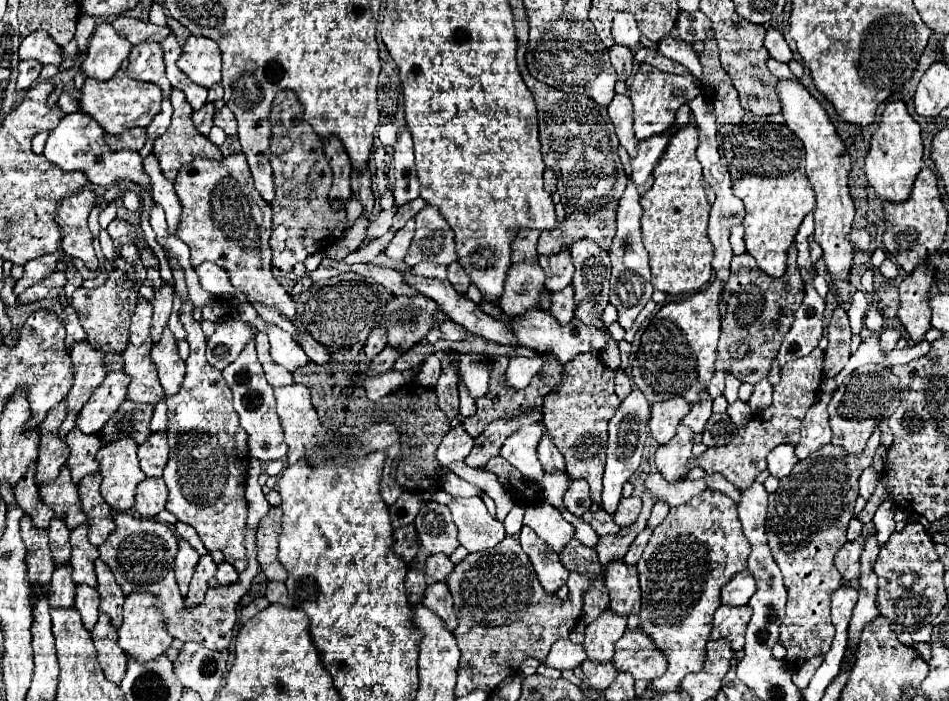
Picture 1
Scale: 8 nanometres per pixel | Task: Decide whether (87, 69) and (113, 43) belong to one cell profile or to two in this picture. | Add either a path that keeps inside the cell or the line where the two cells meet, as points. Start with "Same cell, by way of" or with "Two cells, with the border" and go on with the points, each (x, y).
Same cell, by way of (97, 47)

